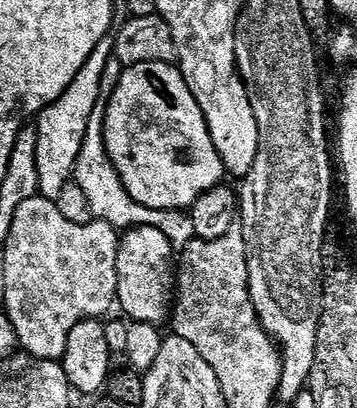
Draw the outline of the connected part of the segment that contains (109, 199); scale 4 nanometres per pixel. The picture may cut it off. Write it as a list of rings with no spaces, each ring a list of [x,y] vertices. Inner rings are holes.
[[[88,156],[82,157],[79,162],[79,170],[87,177],[87,184],[83,185],[81,192],[87,202],[87,206],[95,220],[103,220],[112,224],[117,230],[130,230],[143,226],[160,228],[169,238],[176,252],[186,251],[196,239],[195,219],[186,211],[157,211],[147,205],[142,205],[138,199],[127,192],[116,170],[105,160],[91,160]]]

